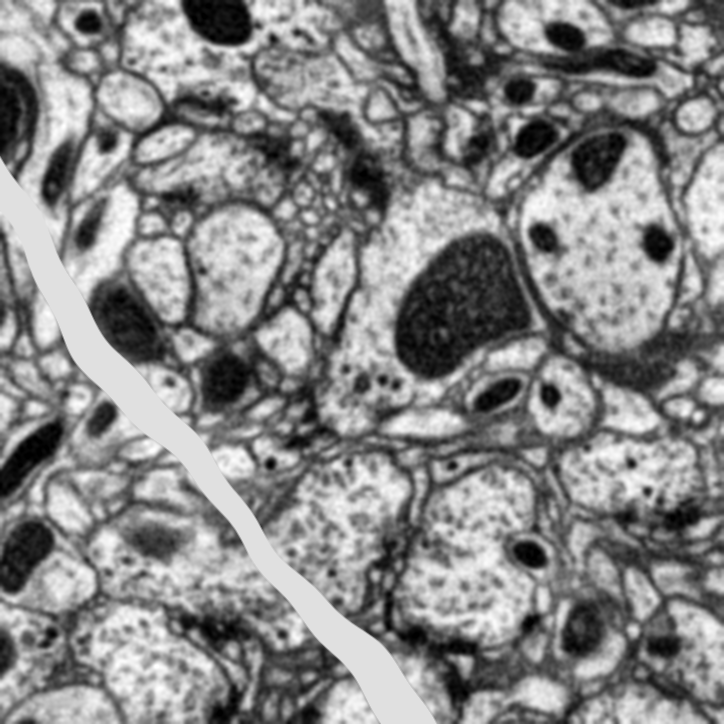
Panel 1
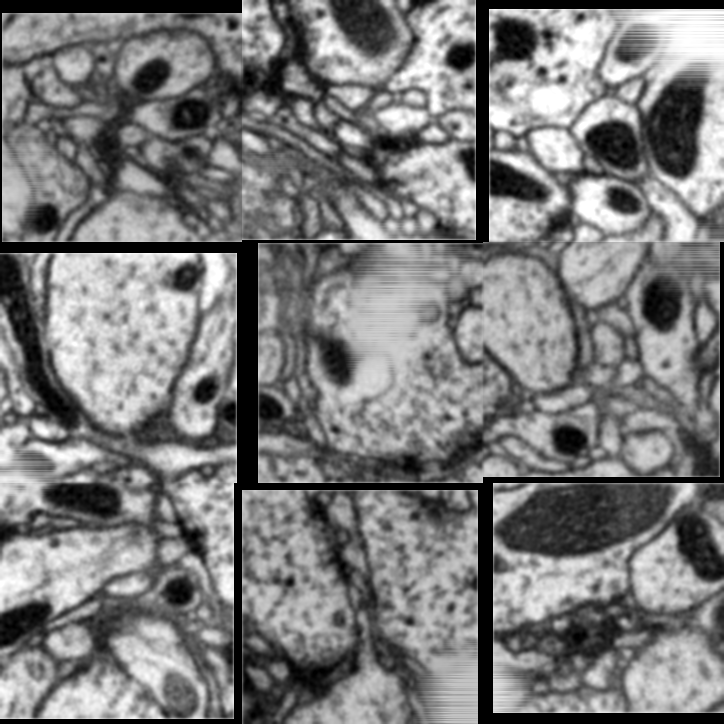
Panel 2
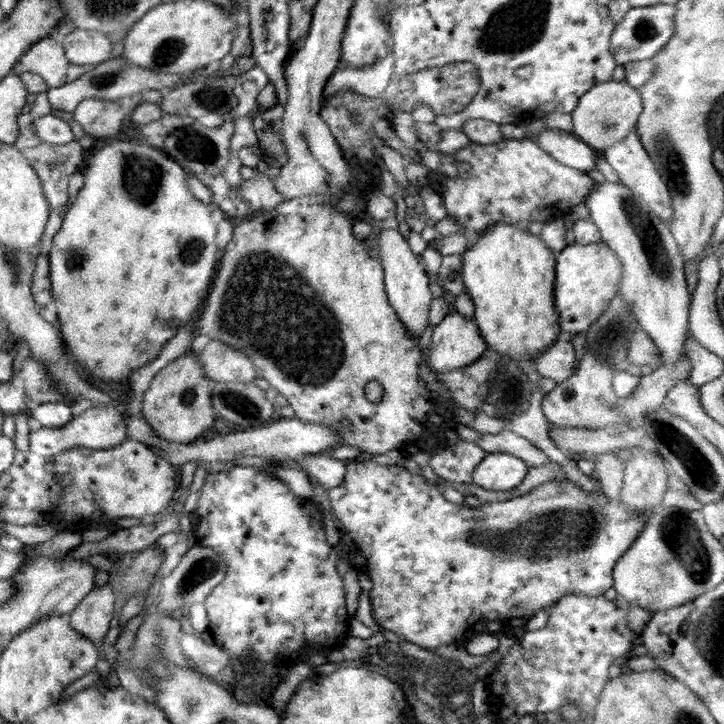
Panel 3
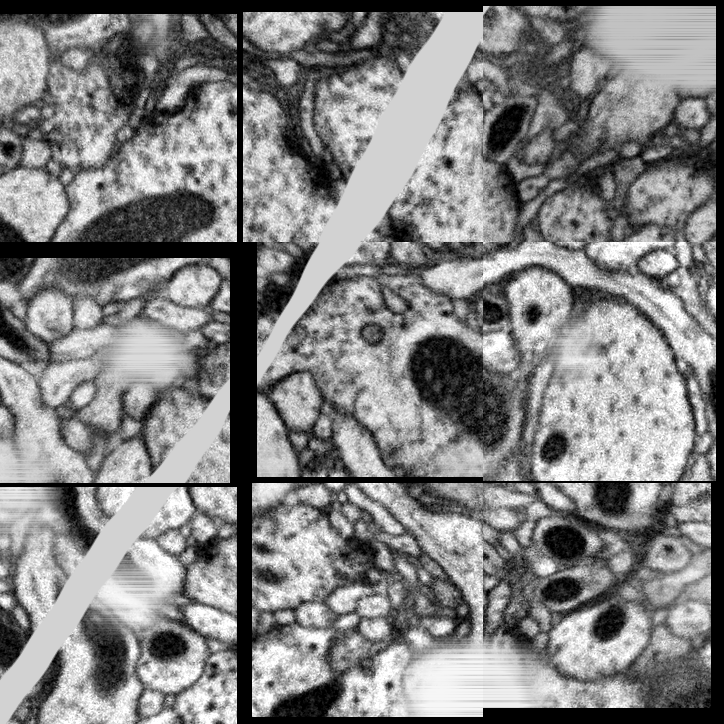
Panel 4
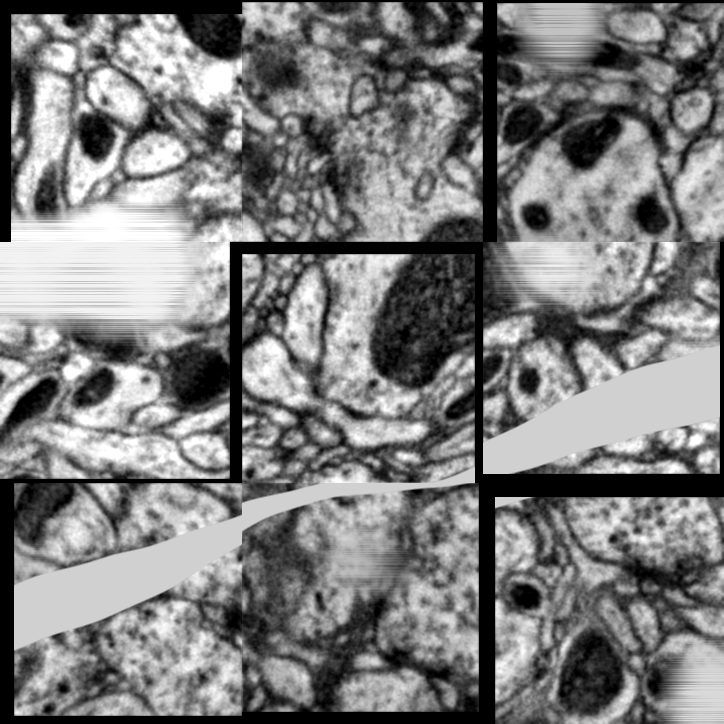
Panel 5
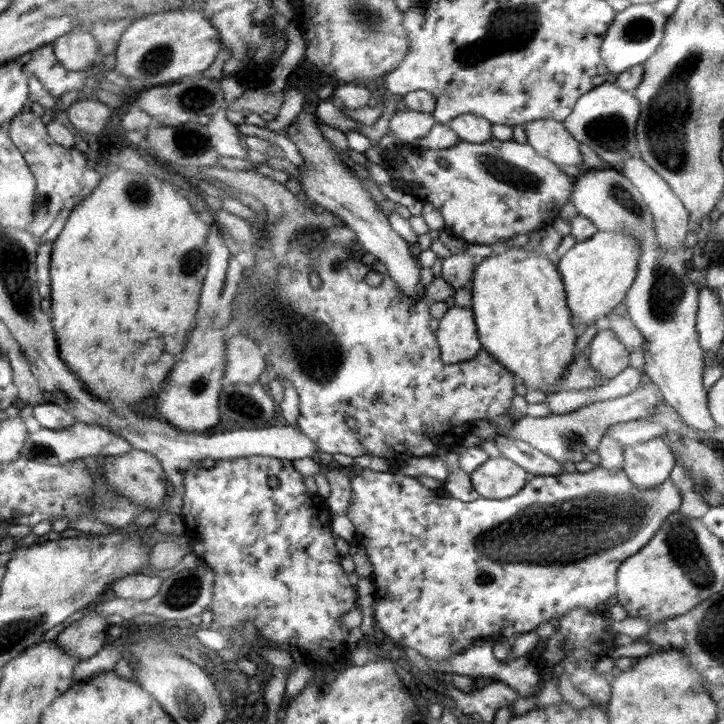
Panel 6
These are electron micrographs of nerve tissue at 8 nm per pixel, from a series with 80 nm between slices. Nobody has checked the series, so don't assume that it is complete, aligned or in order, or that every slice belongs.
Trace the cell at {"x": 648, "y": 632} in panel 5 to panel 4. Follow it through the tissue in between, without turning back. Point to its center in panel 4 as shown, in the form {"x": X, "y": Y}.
{"x": 587, "y": 71}

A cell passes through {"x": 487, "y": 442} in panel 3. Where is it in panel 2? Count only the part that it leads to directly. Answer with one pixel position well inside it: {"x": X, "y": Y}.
{"x": 516, "y": 446}

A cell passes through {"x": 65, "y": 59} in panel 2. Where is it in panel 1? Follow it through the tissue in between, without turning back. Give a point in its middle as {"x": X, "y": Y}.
{"x": 651, "y": 31}

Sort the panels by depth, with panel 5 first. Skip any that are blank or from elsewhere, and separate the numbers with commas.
5, 1, 3, 4, 6, 2

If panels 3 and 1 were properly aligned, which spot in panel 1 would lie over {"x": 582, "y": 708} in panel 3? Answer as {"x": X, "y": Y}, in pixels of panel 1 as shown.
{"x": 129, "y": 717}

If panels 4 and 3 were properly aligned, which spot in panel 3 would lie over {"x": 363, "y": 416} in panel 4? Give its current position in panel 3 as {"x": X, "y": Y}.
{"x": 397, "y": 315}

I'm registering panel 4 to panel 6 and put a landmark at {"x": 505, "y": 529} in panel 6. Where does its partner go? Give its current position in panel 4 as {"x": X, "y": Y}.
{"x": 182, "y": 229}

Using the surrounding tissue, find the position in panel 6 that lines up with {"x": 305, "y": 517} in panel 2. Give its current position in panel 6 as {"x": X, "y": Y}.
{"x": 310, "y": 510}

